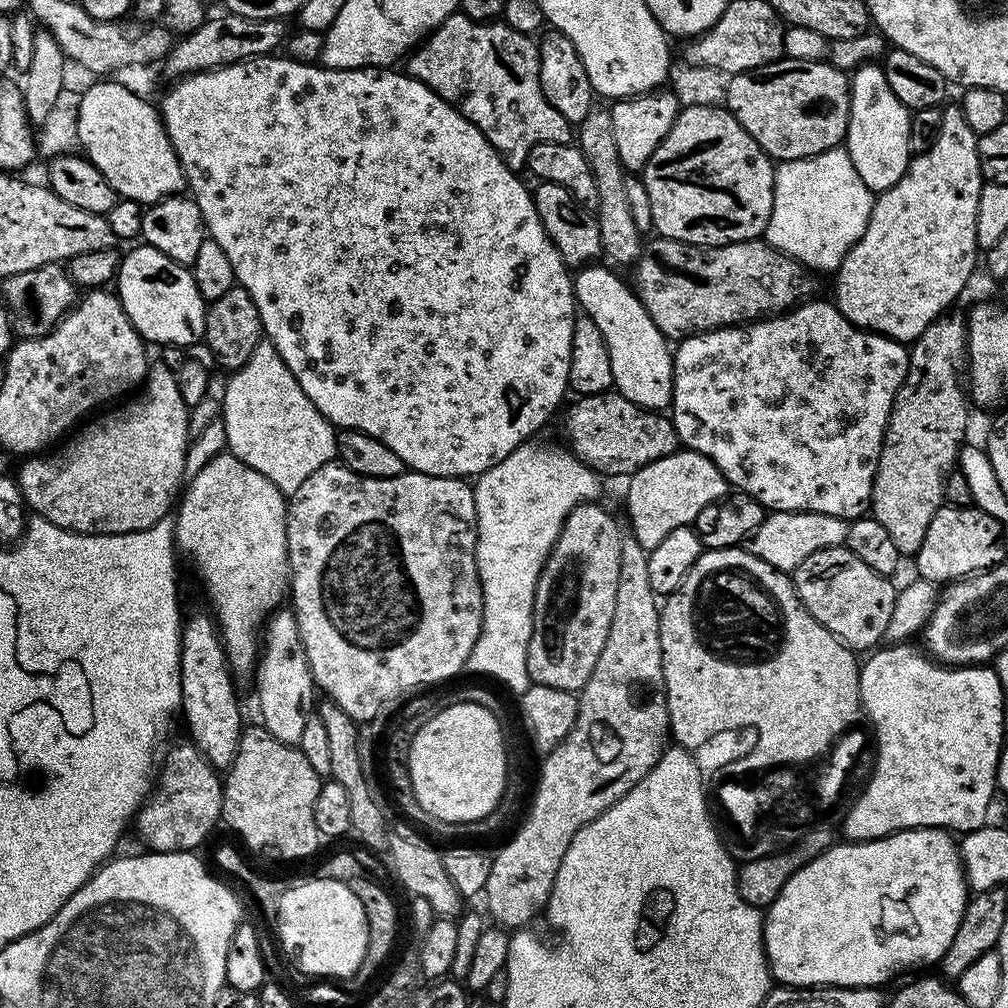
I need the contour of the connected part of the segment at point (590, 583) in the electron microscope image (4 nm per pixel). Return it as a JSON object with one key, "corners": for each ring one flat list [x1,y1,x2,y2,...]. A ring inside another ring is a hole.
{"corners":[[589,502,586,504,579,504,573,512,564,519,564,525,562,526,562,530,558,534,558,538,554,542,554,546,552,547,552,553,548,556,548,561,544,564,544,568,540,571,540,577,538,578,538,582,536,583,536,594,544,594,546,590,548,590,548,586,550,584,554,584,554,578,556,576,566,576,566,574,580,574,582,576,582,582,576,582,576,584,582,584,582,592,580,592,580,598,582,598,582,602,580,602,580,614,576,614,576,618,574,618,574,622,576,622,576,626,572,624,572,628,568,630,568,634,566,634,566,640,564,640,564,646,562,646,562,660,544,660,542,662,542,666,540,663,533,659,530,664,531,672,530,678,538,678,538,684,549,684,550,686,554,686,555,688,559,688,561,686,571,686,573,689,580,690,587,679,591,676,591,671,594,670,595,662,598,660,598,656,602,652,602,648,606,644,606,636,610,631,610,622,613,621,614,615,614,602,617,597,617,587,618,587,618,572,619,572,619,548,620,548,620,540,622,537,622,530,620,530,619,526,616,525,616,520,611,516,610,513,607,512,604,508,599,508,599,503],[566,642,576,642,574,644,574,650,572,652,568,652,566,650]]}

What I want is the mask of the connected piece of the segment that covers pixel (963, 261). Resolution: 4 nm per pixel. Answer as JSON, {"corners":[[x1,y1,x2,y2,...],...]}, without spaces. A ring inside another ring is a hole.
{"corners":[[958,106,945,107,943,114,942,130,939,138,934,142,934,146,930,146,930,150,913,155,909,159,908,168,902,174,902,178,898,182,894,182,894,186,890,186,886,191,879,193,875,197,872,213,870,214,870,222,862,234,862,238,858,238,856,245,844,255,839,268,834,273,834,279,836,279,834,303,837,310,856,328,863,328,866,332,876,332,880,336,889,336,891,340,899,340,901,342,917,340,922,334,922,330,926,330,931,324,936,322,939,316,945,315,951,309,948,307,963,294,964,287,971,282,972,271,976,268,976,255,978,255,976,247,978,198,982,194,986,183,984,176,980,172,980,155,976,145,978,137,974,130,970,130,970,126,966,126,966,118]]}

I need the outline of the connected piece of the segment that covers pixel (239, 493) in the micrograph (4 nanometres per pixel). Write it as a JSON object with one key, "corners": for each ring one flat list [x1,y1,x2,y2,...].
{"corners":[[221,454,210,458,210,462,206,462,206,466,202,466,202,470,198,470,198,474,191,476,187,481,186,487,183,489,182,497,179,499,178,507,174,512,174,539,179,555,181,557,188,556,193,570,196,571,197,578,200,579,201,586,204,587,205,594,208,595,209,602,212,603,213,610,211,609,211,611,214,613,220,638,224,641,224,653,228,655,228,663,233,673,240,674,240,672,248,671,248,673,251,673,258,664,258,633,261,631,262,625,267,621,269,615,283,605,280,604,283,600,285,603,286,597,290,592,288,500,285,493,280,492,278,486,274,486,274,482,270,482,270,478,258,474,258,470,246,466,246,462,242,462,234,455]]}

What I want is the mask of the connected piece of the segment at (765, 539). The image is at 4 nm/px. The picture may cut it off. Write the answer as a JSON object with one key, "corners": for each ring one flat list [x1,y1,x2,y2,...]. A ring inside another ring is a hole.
{"corners":[[769,511,764,517,762,526,752,533,746,541,750,554,762,558,762,562,770,562,770,566,779,572,793,573,810,554,818,554,818,550,841,547,848,533,849,521,834,514,818,514,817,512,774,512]]}

